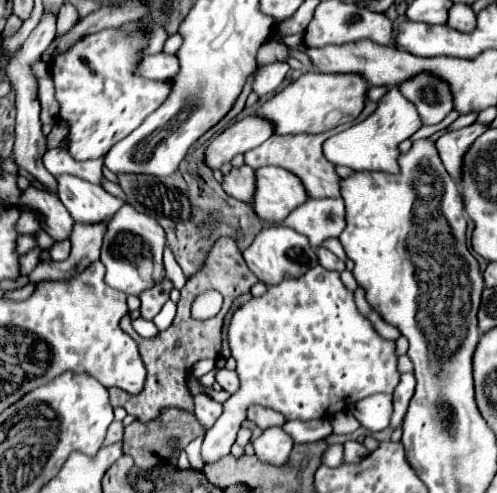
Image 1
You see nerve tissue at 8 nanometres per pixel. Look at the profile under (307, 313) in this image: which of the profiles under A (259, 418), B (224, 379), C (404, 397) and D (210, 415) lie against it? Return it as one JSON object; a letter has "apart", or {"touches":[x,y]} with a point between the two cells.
{"A":{"touches":[267,407]},"B":{"touches":[238,382]},"C":{"touches":[396,385]},"D":{"touches":[217,418]}}

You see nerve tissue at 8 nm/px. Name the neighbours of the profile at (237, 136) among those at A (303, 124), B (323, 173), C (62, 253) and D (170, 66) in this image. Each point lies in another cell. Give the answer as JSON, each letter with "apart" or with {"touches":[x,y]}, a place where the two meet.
{"A":{"touches":[267,121]},"B":{"touches":[260,145]},"C":"apart","D":"apart"}

